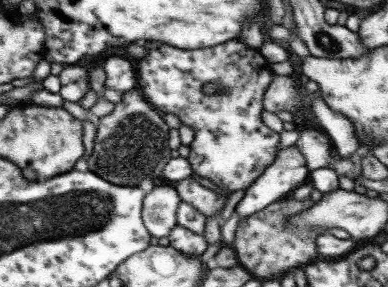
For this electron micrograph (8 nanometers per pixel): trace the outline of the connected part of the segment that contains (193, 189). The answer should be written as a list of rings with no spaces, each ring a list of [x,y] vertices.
[[[188,177],[172,185],[182,201],[190,203],[207,219],[216,217],[220,221],[219,210],[224,206],[228,195],[216,195],[214,191],[200,185],[194,178]]]

